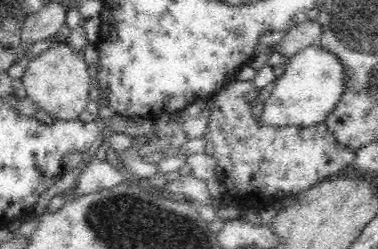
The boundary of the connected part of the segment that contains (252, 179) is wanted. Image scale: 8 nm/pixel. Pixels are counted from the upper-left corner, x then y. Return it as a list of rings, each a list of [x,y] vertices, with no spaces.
[[[236,80],[221,90],[212,101],[210,119],[206,130],[205,152],[214,156],[216,166],[214,176],[222,186],[223,192],[219,204],[225,207],[235,207],[244,213],[248,209],[260,209],[261,207],[273,205],[276,197],[281,194],[301,195],[305,190],[331,179],[342,172],[346,172],[353,158],[355,151],[343,147],[337,143],[332,131],[324,122],[315,124],[309,128],[300,126],[271,127],[260,120],[260,117],[253,117],[249,101],[244,98],[237,102],[237,98],[243,97],[245,93],[254,91],[253,81]]]

